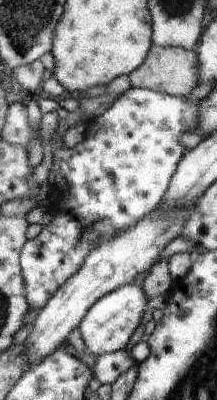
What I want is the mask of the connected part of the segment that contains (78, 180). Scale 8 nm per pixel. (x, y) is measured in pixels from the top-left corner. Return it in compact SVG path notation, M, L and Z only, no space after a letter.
M131 87L122 95L119 95L113 104L101 115L95 117L93 120L88 120L86 128L91 129L94 133L93 137L85 140L77 148L64 148L64 142L61 144L61 148L57 148L52 143L54 134L51 139L52 153L53 153L53 167L55 171L60 171L64 178L66 179L66 186L63 192L71 192L74 199L67 202L63 195L52 206L52 212L49 214L49 219L44 224L42 231L38 236L35 236L32 240L27 240L25 248L21 252L21 269L22 277L26 278L26 299L30 303L32 310L42 309L48 304L50 298L62 288L63 285L73 277L79 269L82 268L84 262L86 262L89 257L90 250L98 244L99 241L105 241L107 237L114 237L115 233L121 232L121 230L127 227L137 224L137 222L147 218L149 214L153 213L157 209L162 198L166 194L166 190L170 186L170 181L173 180L173 176L177 170L179 162L181 162L183 156L185 156L185 148L179 143L179 136L184 132L197 130L198 122L201 120L201 100L198 102L189 103L187 97L175 97L167 93L160 93L157 91L152 91L151 89L138 89Z

